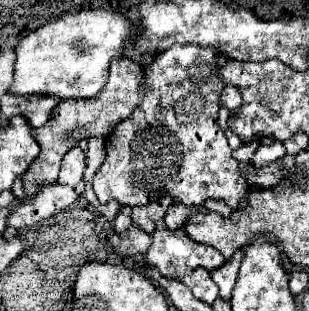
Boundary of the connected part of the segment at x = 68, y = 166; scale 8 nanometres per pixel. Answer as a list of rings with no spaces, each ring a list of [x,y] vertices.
[[[73,147],[61,161],[61,171],[57,183],[61,185],[77,185],[85,173],[85,153],[81,147]]]

